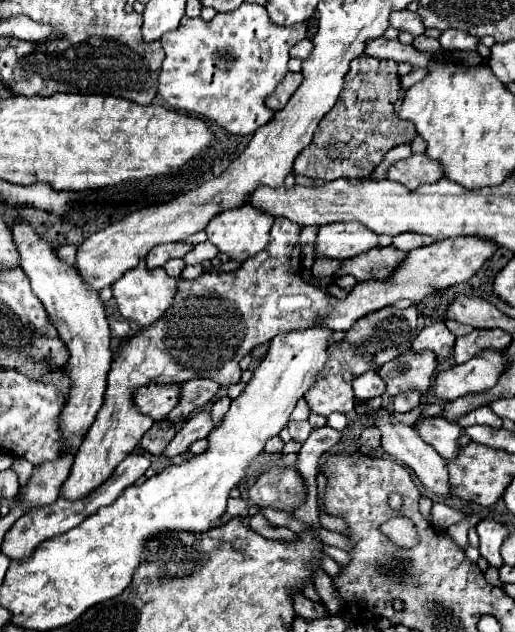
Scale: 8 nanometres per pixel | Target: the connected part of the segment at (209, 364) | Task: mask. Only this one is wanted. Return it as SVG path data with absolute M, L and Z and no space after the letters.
M277 218L265 250L243 262L239 270L205 272L195 280L179 280L169 310L157 322L123 342L117 358L111 362L105 402L75 454L73 470L61 488L61 496L77 500L101 486L153 426L151 416L143 416L133 402L135 388L151 382L187 382L193 378L211 378L221 386L237 384L241 380L239 360L255 346L271 342L277 334L313 326L325 326L335 332L349 330L361 316L391 306L401 298L421 302L437 290L469 280L497 250L497 246L479 242L479 238L433 242L431 246L407 252L387 280L359 282L347 298L339 300L301 278L299 232L301 226Z

